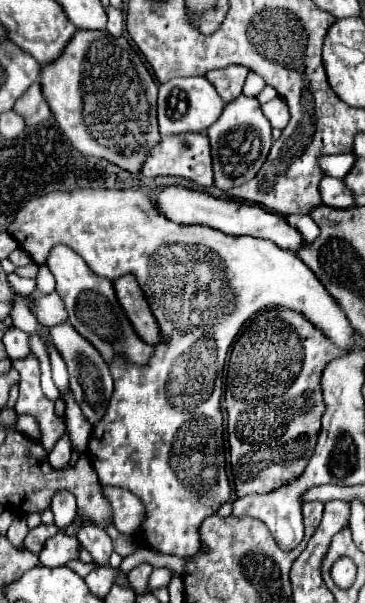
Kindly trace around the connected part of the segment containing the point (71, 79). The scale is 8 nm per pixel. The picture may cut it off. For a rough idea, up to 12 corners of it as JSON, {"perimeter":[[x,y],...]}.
{"perimeter":[[76,30],[40,68],[76,150],[140,172],[158,86],[124,36]]}

